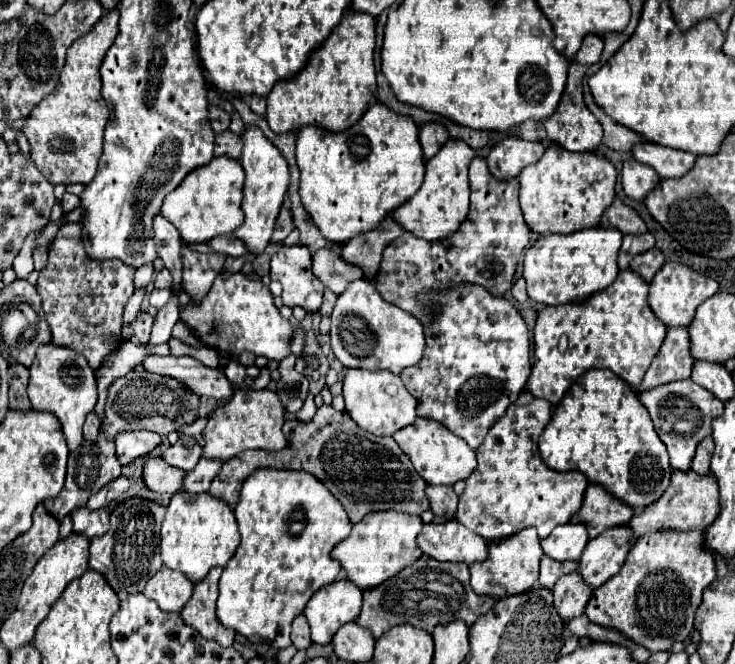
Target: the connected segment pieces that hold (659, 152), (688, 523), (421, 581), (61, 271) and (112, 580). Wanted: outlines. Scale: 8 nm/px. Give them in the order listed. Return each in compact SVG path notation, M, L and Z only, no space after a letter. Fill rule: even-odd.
M639 142L633 146L633 158L641 164L649 164L651 168L655 168L661 178L679 178L689 172L697 156L653 142Z
M675 470L665 494L657 502L639 510L629 524L633 526L635 536L641 538L649 530L661 530L661 528L707 530L713 524L713 520L717 520L717 514L719 514L719 486L715 476L711 474L699 476L693 470L687 470L687 472Z
M421 556L413 566L407 566L397 576L383 584L363 590L363 610L355 620L361 628L367 628L375 638L383 636L397 624L411 624L415 628L433 632L439 622L465 620L469 626L495 606L493 596L481 596L473 592L469 584L469 566L461 562L437 562L429 556Z
M81 222L59 228L49 248L49 264L39 272L37 292L43 298L43 312L53 332L53 342L77 348L77 352L87 358L89 366L97 370L121 344L123 310L135 292L133 276L137 270L121 260L115 260L115 268L103 268L107 260L87 256L81 236Z
M127 498L115 506L111 512L111 528L105 536L97 536L91 540L91 556L89 568L101 572L111 588L117 592L121 600L133 592L141 592L145 582L163 566L159 556L161 546L161 522L165 516L165 506L145 498Z

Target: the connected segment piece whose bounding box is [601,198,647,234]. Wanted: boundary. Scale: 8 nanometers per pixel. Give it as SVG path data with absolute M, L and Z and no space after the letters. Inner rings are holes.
M615 198L613 204L603 212L601 226L615 226L623 234L645 232L647 230L647 226L645 226L643 218L639 216L639 212L635 208L631 208L631 206L625 206L621 198Z

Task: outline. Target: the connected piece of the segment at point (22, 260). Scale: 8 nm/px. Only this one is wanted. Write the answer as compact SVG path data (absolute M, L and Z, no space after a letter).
M45 228L33 230L33 232L29 232L29 236L25 238L23 248L21 248L21 252L17 254L17 258L15 258L15 262L13 262L13 268L15 268L15 272L17 272L17 278L27 278L27 274L33 270L33 258L31 258L31 254L33 254L33 246L35 246L37 238L43 234L43 230L45 230Z

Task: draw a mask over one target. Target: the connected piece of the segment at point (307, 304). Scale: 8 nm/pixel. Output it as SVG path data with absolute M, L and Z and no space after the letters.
M303 244L285 246L271 256L271 280L283 286L283 304L317 312L323 302L323 282L311 270L311 252Z

